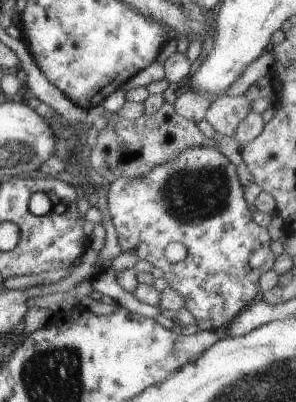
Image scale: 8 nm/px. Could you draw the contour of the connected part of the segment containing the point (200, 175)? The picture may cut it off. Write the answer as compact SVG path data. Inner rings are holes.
M189 147L182 150L171 162L154 166L146 175L140 177L119 177L109 184L108 193L106 194L106 202L108 203L107 214L111 218L111 222L117 233L117 240L120 250L127 252L135 252L137 256L152 264L157 274L165 278L168 287L176 290L184 300L184 308L190 312L195 318L194 324L198 326L201 331L215 331L225 328L234 317L249 306L249 302L255 298L255 294L260 291L258 285L258 278L263 271L268 271L272 268L276 257L269 249L269 234L267 229L255 224L252 219L252 213L243 199L243 187L237 179L237 172L227 157L225 157L218 149L213 147ZM170 242L178 242L182 244L187 251L186 257L178 263L168 263L163 256L163 249Z

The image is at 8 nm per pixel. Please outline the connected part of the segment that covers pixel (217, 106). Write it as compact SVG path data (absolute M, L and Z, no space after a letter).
M243 95L217 97L205 111L203 118L213 129L213 133L234 136L236 126L250 111L250 102Z

